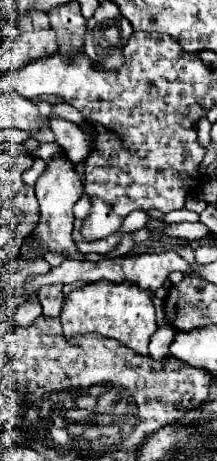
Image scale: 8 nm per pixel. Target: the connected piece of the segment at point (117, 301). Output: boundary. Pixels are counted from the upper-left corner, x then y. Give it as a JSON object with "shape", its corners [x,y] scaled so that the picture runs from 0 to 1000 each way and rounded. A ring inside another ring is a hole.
{"shape":[[[493,607],[419,612],[373,629],[336,629],[290,659],[281,672],[281,703],[300,733],[327,738],[346,725],[382,720],[447,720],[484,733],[530,733],[567,751],[613,755],[641,768],[677,768],[677,746],[696,725],[724,716],[714,698],[714,664],[705,664],[705,633],[650,629],[622,612],[558,612],[521,616]]]}

